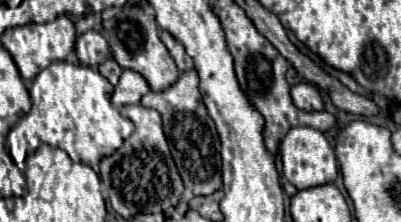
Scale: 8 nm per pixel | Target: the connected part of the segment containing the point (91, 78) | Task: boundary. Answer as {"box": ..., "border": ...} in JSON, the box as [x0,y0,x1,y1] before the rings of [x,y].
{"box":[16,61,123,187],"border":[[[67,61],[51,63],[47,69],[43,69],[33,79],[33,85],[29,89],[33,107],[19,123],[24,132],[22,132],[22,138],[16,138],[16,152],[22,151],[23,165],[25,165],[24,160],[28,155],[28,151],[34,152],[43,143],[47,145],[41,145],[33,155],[27,157],[27,169],[25,169],[27,183],[29,183],[29,175],[33,175],[35,177],[33,181],[37,181],[37,187],[41,185],[43,175],[45,175],[47,167],[51,165],[51,157],[53,157],[51,151],[57,149],[57,147],[63,149],[73,161],[81,161],[81,163],[89,165],[95,172],[99,173],[101,159],[109,157],[123,143],[123,137],[121,137],[121,119],[123,117],[109,101],[111,99],[111,91],[113,91],[113,85],[97,69],[91,69],[91,67],[85,67],[85,65],[73,65],[73,63],[67,63]]]}

